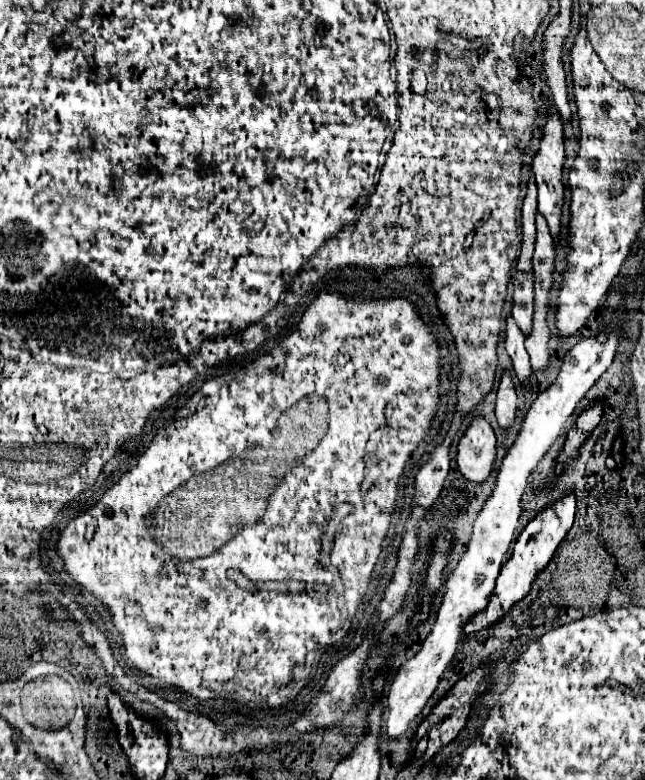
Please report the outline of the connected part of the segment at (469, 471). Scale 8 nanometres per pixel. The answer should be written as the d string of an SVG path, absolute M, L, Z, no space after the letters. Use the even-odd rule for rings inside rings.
M476 417L470 421L466 433L458 443L458 469L474 483L482 483L494 469L496 435L486 419Z

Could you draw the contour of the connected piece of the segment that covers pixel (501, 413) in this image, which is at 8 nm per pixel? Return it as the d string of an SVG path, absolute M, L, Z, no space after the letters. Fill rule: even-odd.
M502 371L498 391L496 391L496 419L500 429L508 429L514 423L516 407L518 407L518 397L514 391L514 383L510 379L510 373Z

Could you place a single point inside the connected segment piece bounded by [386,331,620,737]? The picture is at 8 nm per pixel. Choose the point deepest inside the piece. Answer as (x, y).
(468, 587)

